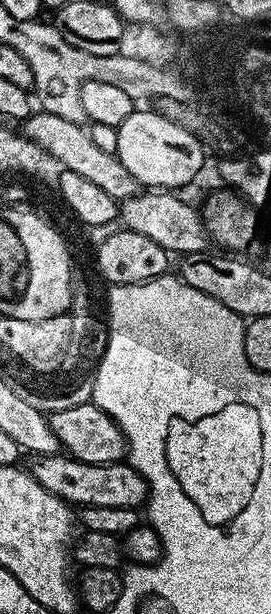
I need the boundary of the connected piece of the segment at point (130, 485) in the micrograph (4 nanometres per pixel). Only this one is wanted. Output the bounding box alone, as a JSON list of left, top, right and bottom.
[30,453,148,508]

